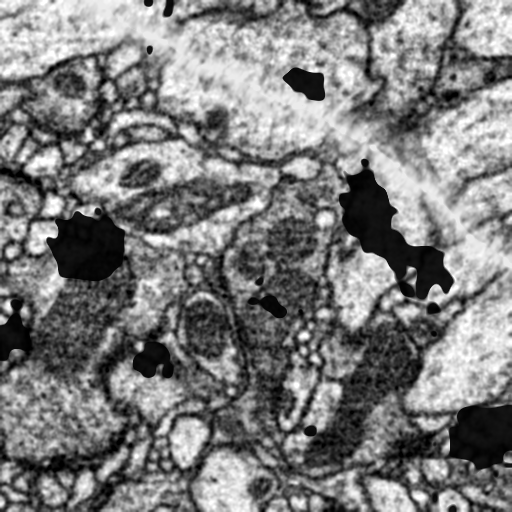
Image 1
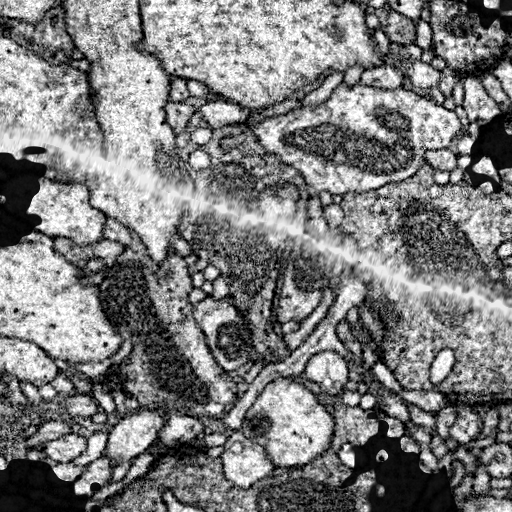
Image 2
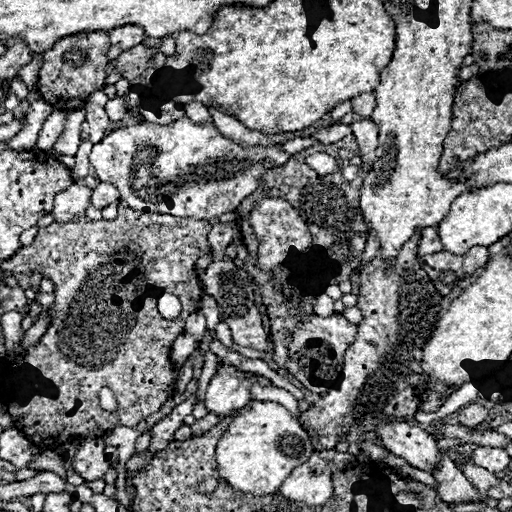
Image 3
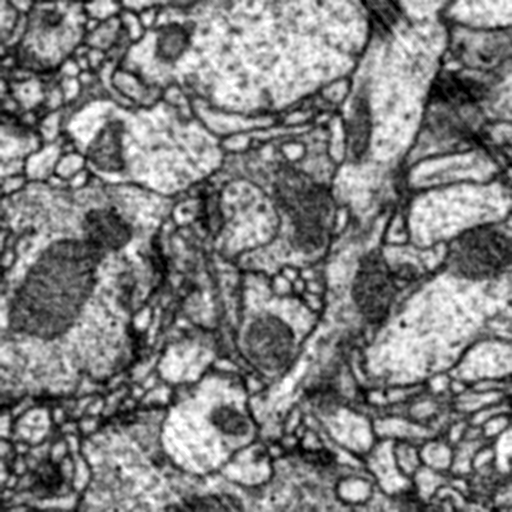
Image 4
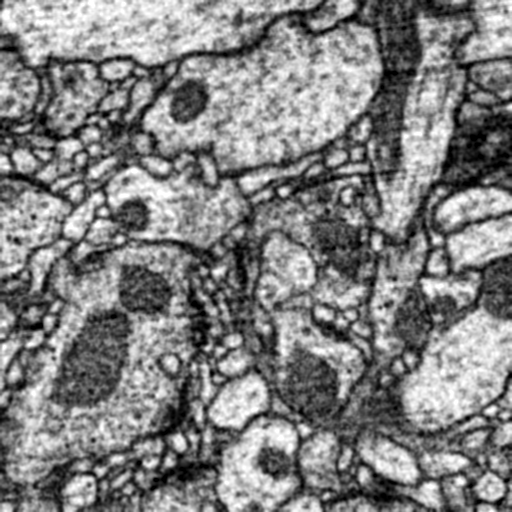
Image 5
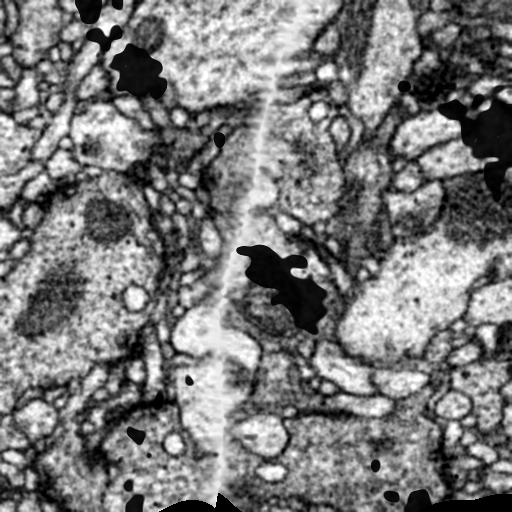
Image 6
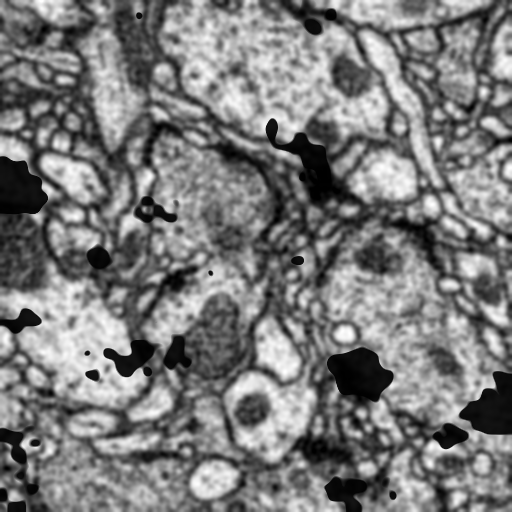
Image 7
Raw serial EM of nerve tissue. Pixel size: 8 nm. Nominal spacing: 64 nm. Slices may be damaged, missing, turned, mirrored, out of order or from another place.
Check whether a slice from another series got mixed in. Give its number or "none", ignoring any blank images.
none

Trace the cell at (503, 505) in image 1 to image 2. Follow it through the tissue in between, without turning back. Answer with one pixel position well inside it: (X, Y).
(52, 430)

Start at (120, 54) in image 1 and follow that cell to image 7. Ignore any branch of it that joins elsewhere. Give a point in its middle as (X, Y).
(424, 40)

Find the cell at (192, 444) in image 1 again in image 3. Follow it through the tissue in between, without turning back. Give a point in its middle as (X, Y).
(229, 389)

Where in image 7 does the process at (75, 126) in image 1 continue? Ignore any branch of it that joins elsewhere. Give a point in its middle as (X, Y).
(456, 78)

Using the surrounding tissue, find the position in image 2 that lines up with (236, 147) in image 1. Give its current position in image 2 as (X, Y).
(289, 91)

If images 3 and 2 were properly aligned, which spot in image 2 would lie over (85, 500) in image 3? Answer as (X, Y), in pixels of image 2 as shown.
(473, 459)

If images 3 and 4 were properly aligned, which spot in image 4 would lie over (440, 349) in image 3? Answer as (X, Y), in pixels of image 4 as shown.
(394, 344)

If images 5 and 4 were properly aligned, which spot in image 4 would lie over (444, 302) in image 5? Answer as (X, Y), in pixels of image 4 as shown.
(404, 266)

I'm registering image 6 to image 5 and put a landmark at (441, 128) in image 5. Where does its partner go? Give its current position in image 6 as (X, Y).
(408, 45)

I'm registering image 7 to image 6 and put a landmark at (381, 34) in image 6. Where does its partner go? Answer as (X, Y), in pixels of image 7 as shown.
(111, 74)

